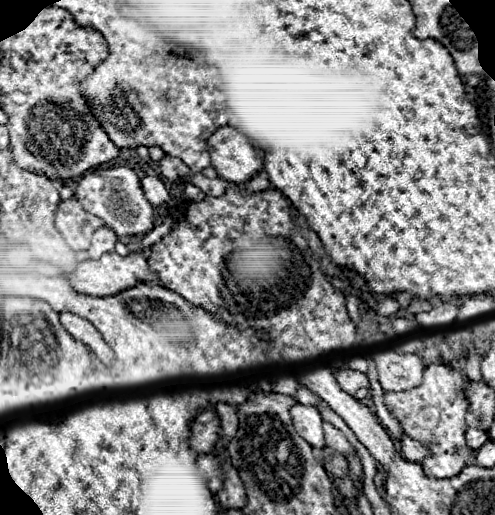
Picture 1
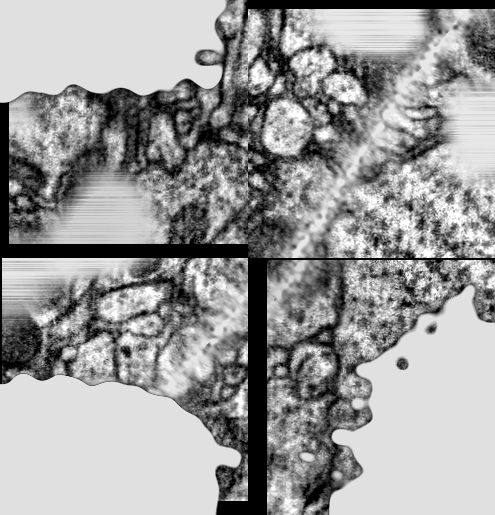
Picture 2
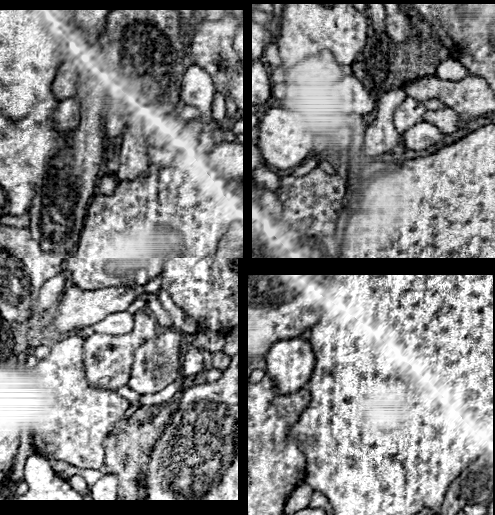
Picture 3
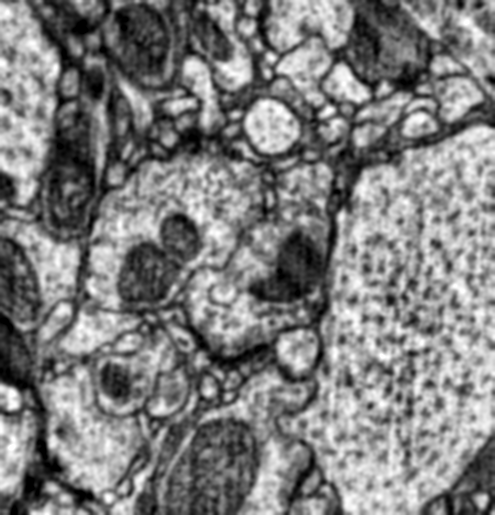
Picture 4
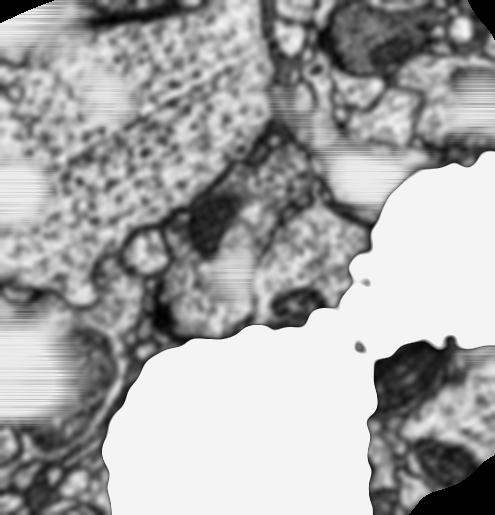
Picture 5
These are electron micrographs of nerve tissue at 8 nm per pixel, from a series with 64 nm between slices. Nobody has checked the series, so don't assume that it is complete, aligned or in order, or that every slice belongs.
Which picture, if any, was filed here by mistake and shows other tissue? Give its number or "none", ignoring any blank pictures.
none

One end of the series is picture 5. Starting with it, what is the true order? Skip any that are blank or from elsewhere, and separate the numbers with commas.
5, 4, 3, 2, 1

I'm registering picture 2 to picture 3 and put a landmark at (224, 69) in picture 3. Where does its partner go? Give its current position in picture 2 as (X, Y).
(238, 31)

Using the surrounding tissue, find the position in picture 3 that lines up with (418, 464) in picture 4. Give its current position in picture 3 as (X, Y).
(409, 475)

